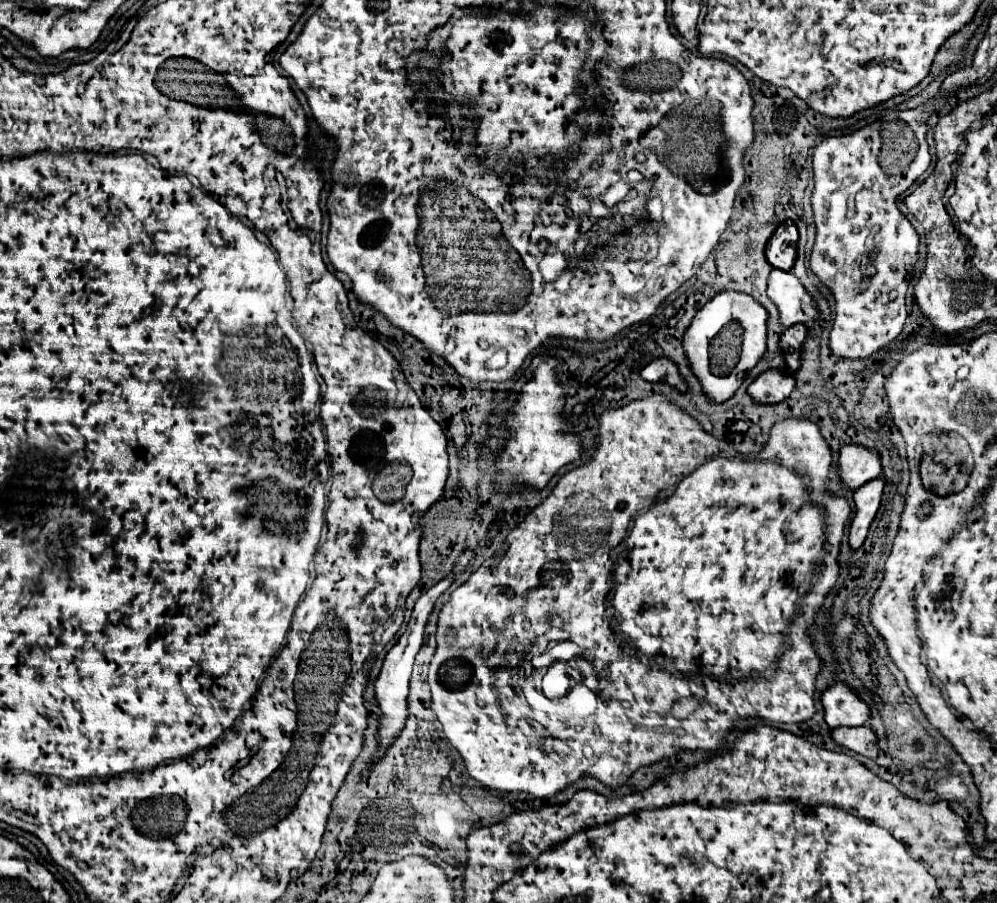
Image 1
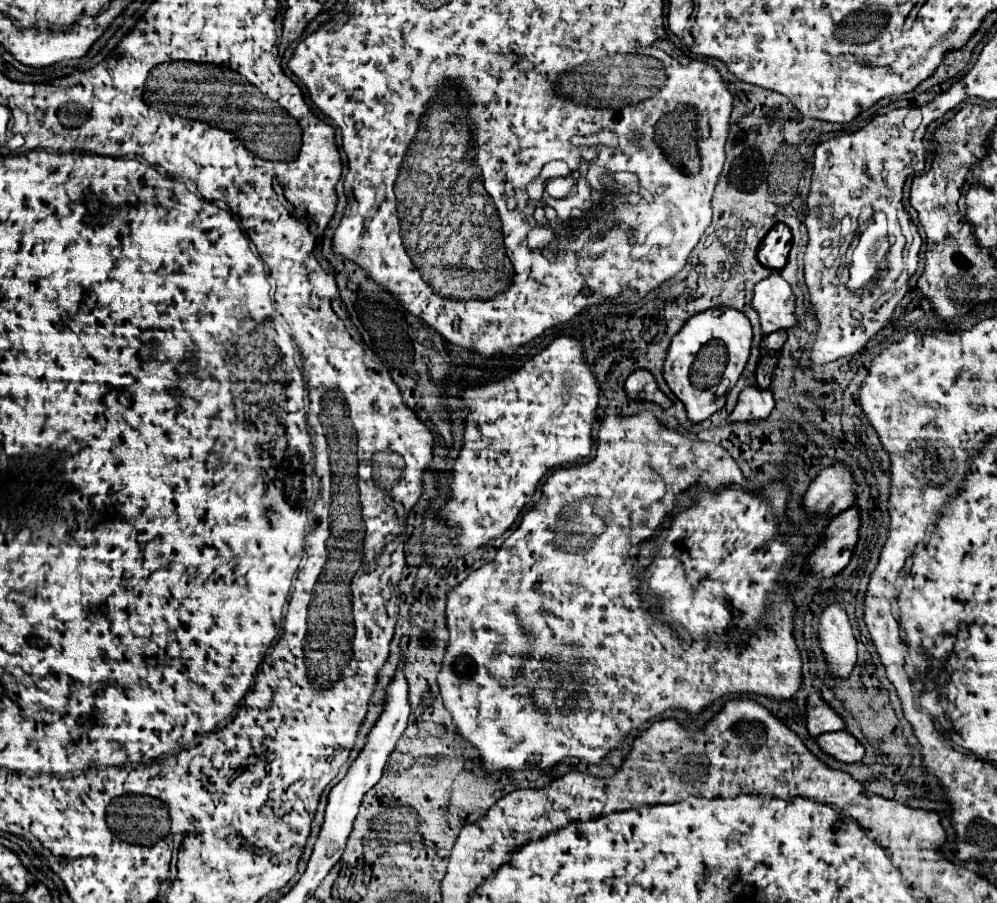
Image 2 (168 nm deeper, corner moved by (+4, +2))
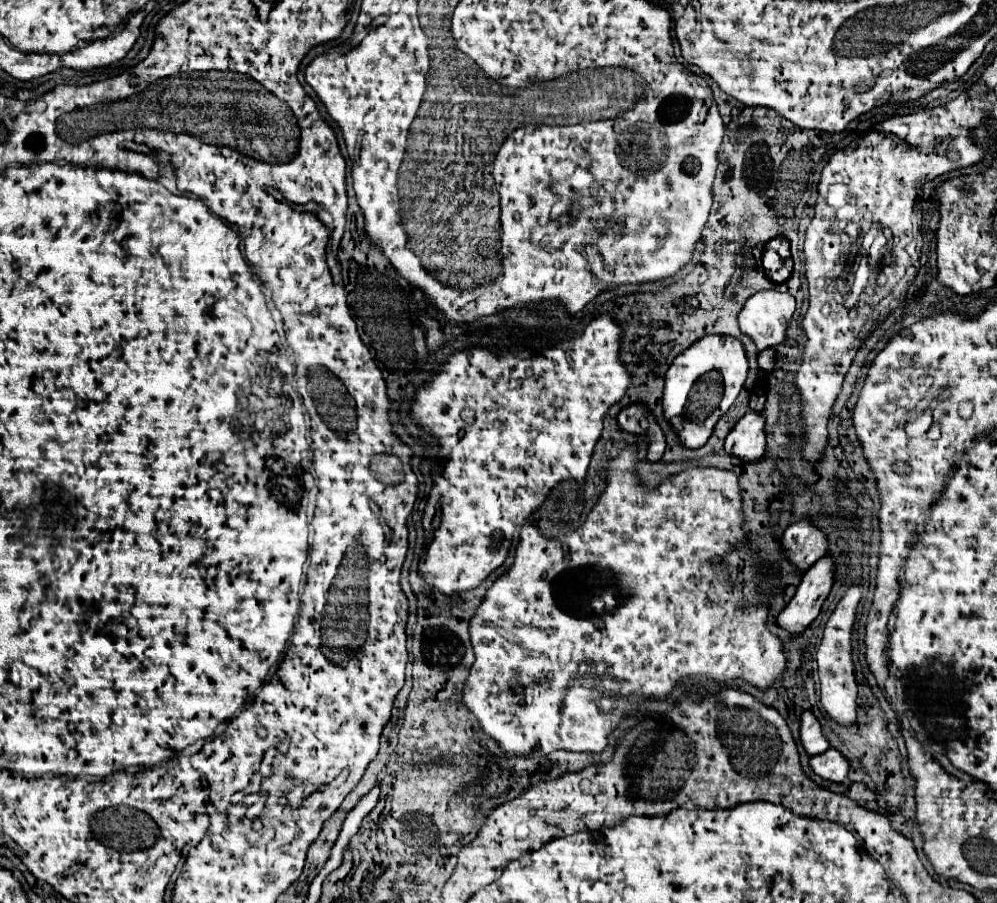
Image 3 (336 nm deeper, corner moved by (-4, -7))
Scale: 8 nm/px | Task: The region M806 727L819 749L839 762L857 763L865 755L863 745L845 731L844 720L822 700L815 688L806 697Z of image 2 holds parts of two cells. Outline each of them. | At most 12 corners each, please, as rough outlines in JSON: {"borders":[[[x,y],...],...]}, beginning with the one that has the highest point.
{"borders":[[[815,688],[806,697],[806,727],[813,739],[845,727]],[[845,729],[820,734],[823,753],[857,763],[863,745]]]}

